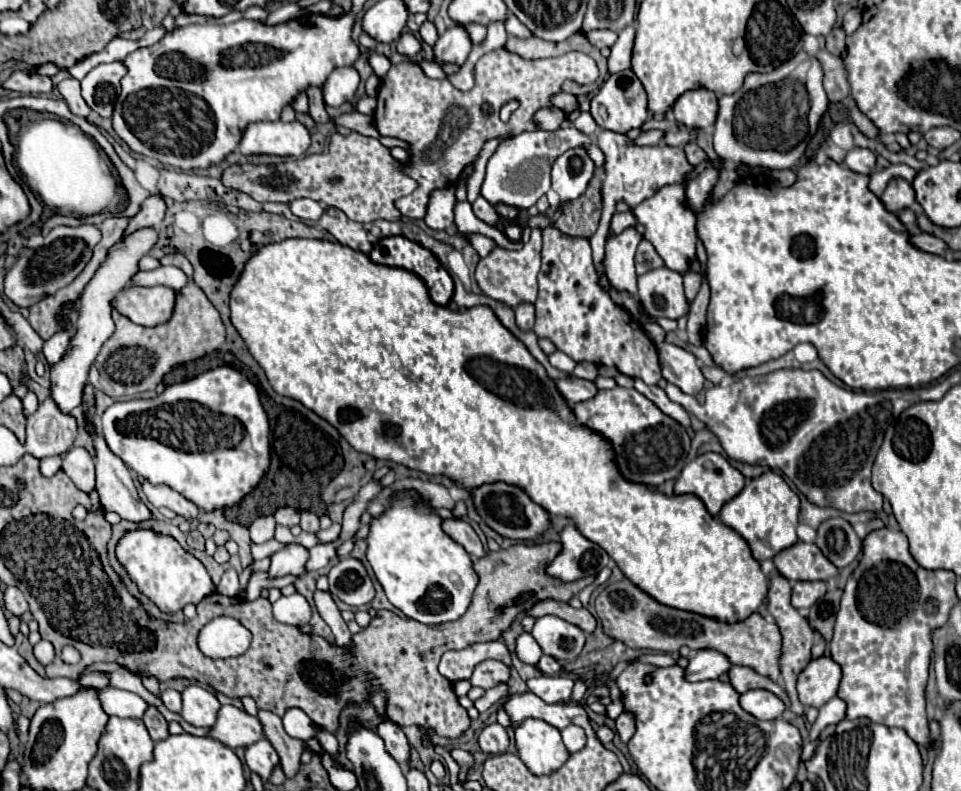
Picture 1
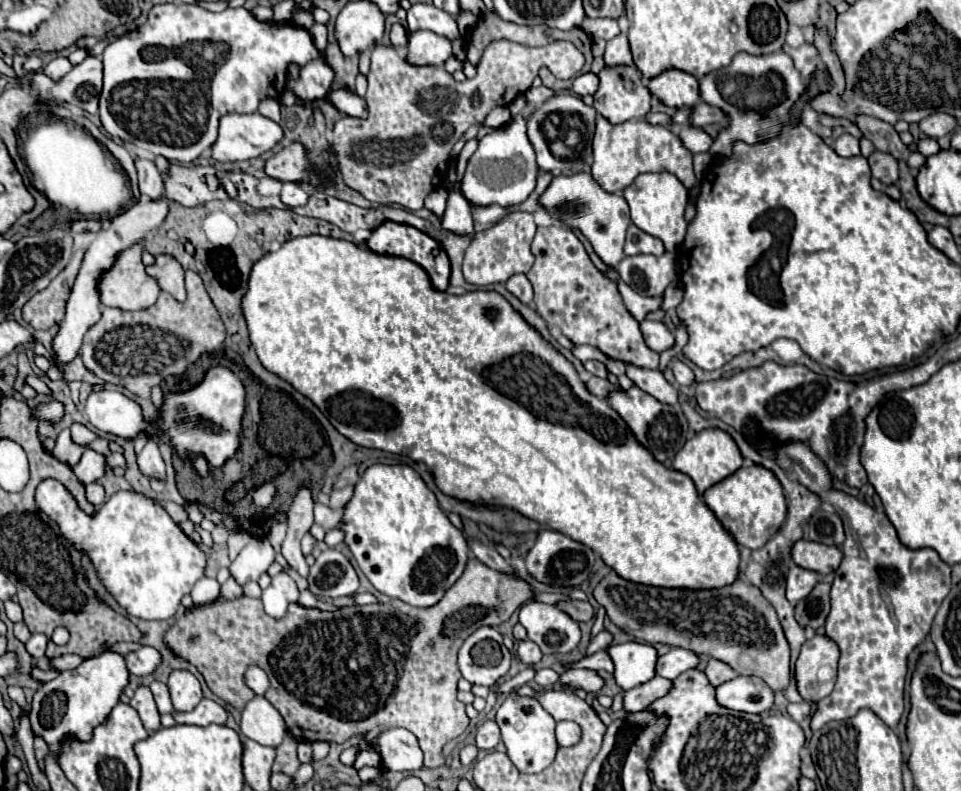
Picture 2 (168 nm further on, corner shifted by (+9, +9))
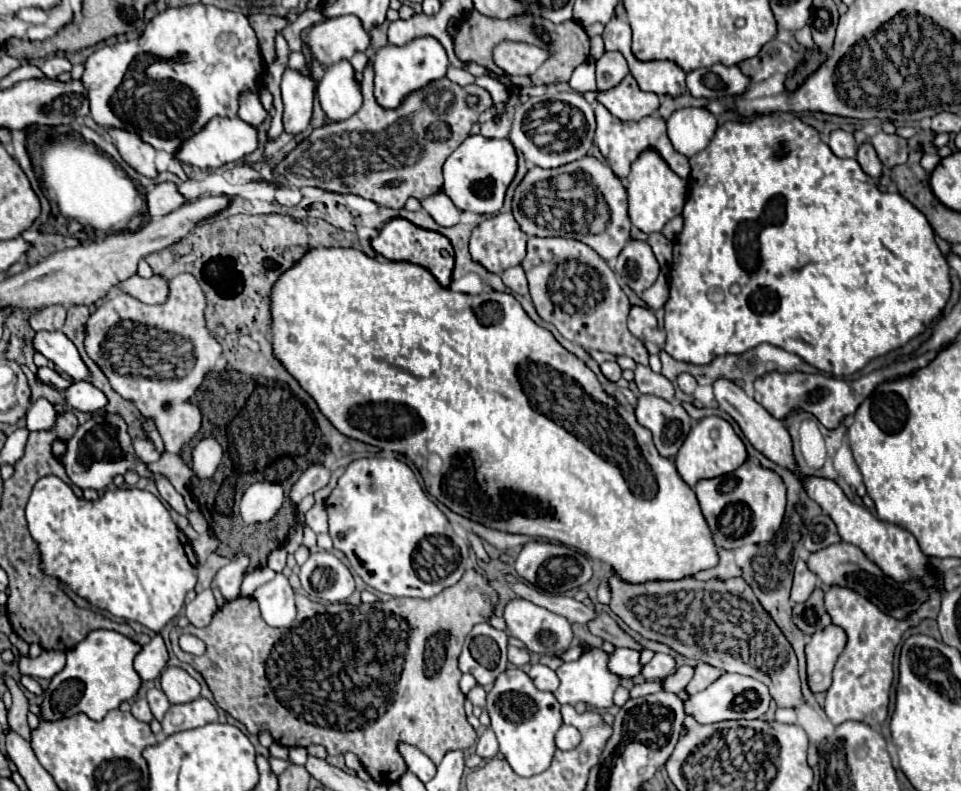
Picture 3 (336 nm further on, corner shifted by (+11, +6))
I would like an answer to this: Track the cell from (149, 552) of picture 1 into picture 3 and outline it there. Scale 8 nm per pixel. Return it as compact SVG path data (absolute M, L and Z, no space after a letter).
M48 475L36 483L30 495L26 519L30 535L38 543L40 569L66 583L90 605L112 615L132 615L132 619L138 615L138 623L152 623L144 615L158 615L160 623L168 623L180 613L186 593L196 585L196 557L190 551L188 539L170 519L168 509L150 491L116 489L106 491L96 501L86 501L78 499L62 479Z

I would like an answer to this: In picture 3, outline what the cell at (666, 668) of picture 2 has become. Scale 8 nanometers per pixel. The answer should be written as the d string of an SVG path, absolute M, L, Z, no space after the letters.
M656 653L652 657L652 661L642 667L642 677L646 677L646 679L664 679L664 677L670 675L670 671L674 671L674 667L676 667L676 663L670 655Z

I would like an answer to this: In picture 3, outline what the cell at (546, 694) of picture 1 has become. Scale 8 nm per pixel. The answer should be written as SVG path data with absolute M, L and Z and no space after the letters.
M540 663L532 665L532 669L528 671L528 675L534 681L534 685L538 689L542 689L542 691L556 691L558 689L558 683L560 683L558 675L556 675L556 671L552 671L546 665L540 665Z

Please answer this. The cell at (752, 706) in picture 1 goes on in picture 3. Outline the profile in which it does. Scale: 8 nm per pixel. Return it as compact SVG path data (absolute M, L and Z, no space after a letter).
M722 673L710 687L704 691L698 691L694 695L688 695L684 699L684 711L686 715L692 715L696 723L708 725L708 723L720 723L728 719L758 719L768 711L772 697L768 693L768 687L754 677L738 675L738 673Z

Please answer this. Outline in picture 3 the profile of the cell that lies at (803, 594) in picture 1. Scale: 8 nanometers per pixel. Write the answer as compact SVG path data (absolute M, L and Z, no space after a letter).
M798 561L796 563L796 571L794 571L794 585L792 585L792 595L790 599L794 603L804 603L810 593L814 591L816 587L816 575L808 569L808 565L804 561Z

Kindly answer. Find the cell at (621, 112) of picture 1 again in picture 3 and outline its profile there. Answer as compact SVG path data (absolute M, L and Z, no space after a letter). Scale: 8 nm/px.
M630 73L618 87L614 87L614 91L604 91L598 95L598 101L622 121L638 121L652 115L660 107L658 95L642 91Z

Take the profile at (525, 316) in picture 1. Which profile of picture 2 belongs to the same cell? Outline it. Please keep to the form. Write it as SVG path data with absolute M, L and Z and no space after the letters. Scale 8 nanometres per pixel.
M512 276L512 280L506 282L506 290L512 292L526 306L532 302L532 284L526 276Z

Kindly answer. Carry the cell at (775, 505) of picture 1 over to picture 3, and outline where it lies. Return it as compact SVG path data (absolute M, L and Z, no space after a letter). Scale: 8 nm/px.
M750 459L732 473L714 479L700 479L694 491L718 547L738 549L748 543L770 541L784 517L786 487L782 479L772 469L754 465Z

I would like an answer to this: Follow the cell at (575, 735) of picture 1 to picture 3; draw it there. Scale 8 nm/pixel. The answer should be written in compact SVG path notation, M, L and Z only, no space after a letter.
M562 725L556 733L556 747L566 751L566 749L574 749L580 743L580 731L572 725Z

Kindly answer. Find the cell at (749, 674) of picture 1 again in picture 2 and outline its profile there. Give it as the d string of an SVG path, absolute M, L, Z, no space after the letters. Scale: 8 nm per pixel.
M710 658L708 666L706 666L706 676L708 676L712 686L720 686L720 684L736 678L738 674L728 664L724 664L724 662L716 660L716 658Z

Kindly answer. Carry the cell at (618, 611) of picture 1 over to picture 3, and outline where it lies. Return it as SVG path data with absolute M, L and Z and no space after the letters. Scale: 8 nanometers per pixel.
M614 575L610 579L610 589L610 609L644 639L666 643L694 661L704 661L724 671L750 675L762 681L778 707L798 707L804 703L794 649L770 615L766 615L742 577L726 581L696 581L686 577L678 581L646 581L634 585Z

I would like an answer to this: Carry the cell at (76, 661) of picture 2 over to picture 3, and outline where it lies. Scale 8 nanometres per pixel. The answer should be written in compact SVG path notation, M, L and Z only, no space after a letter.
M42 651L40 657L18 657L18 669L22 675L52 679L66 665L66 655L62 651Z

